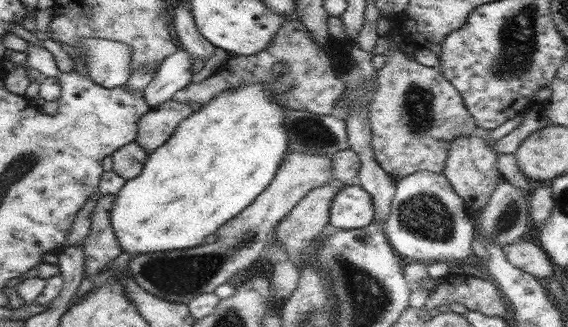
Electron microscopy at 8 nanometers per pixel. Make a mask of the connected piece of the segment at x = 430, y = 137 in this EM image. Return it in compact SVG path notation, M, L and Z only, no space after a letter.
M396 48L384 54L386 64L375 76L377 90L374 91L368 112L376 162L397 181L414 172L442 173L450 142L458 136L472 136L477 127L476 119L466 109L458 89L446 80L444 74L436 67L428 68L415 60L409 60L404 53L404 50Z

